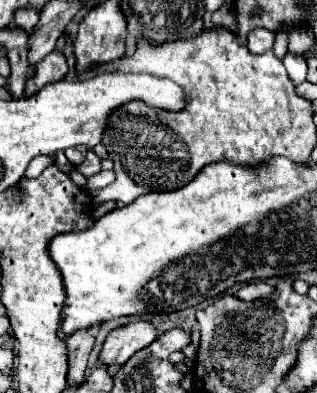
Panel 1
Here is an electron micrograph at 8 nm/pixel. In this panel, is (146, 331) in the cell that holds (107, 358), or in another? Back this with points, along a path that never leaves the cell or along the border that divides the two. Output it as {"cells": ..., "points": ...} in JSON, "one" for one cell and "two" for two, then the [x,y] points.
{"cells":"one","points":[[120,342]]}

